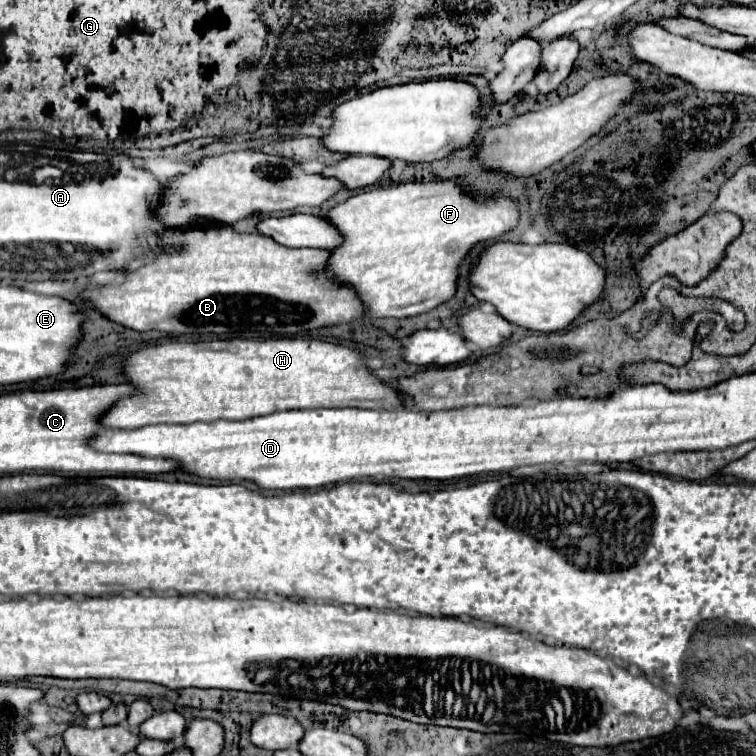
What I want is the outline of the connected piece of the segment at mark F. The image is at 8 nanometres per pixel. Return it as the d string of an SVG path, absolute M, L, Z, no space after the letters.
M457 181L439 183L405 183L389 189L373 189L349 197L329 209L325 219L339 231L343 243L329 249L325 275L339 281L359 295L365 303L365 315L381 317L413 317L425 313L455 295L455 277L459 261L481 241L491 241L517 225L517 205L507 197L473 199L459 189Z

